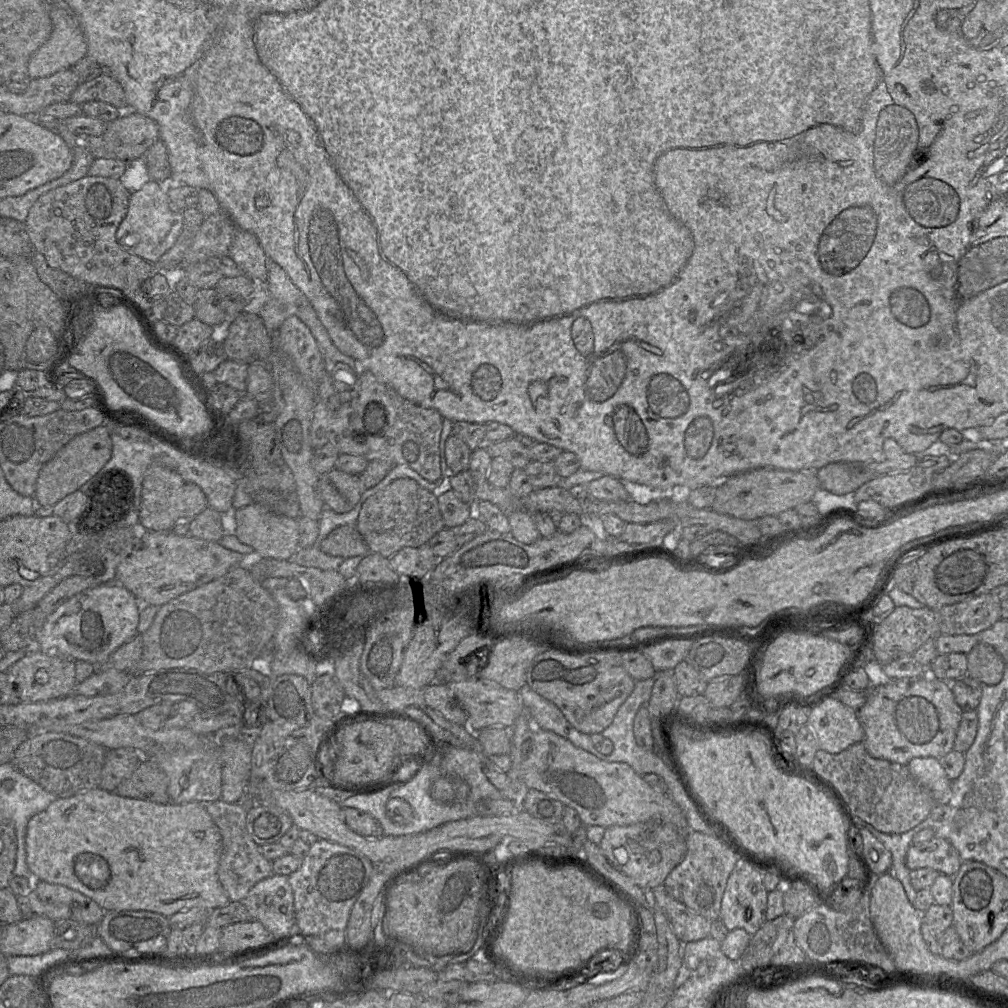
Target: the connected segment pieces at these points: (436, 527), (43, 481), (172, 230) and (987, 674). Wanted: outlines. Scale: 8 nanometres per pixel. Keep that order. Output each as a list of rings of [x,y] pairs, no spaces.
[[[410,478],[396,479],[385,489],[369,497],[362,505],[356,527],[369,551],[381,554],[387,559],[402,548],[419,547],[428,543],[433,536],[446,528],[439,510],[437,496]]]
[[[105,424],[74,437],[40,470],[34,493],[37,506],[54,505],[78,490],[105,466],[111,455],[112,441]]]
[[[149,181],[140,190],[131,194],[128,212],[117,229],[116,240],[123,250],[156,264],[175,244],[182,228],[182,211],[170,205],[166,185]]]
[[[978,643],[967,654],[966,675],[981,684],[998,684],[1006,667],[1001,655],[991,645]]]

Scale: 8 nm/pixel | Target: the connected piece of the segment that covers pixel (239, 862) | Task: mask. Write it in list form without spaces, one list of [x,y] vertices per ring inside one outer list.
[[[200,801],[220,830],[222,837],[222,852],[218,867],[218,879],[230,901],[242,901],[249,890],[264,878],[274,875],[273,861],[267,860],[259,851],[246,828],[248,810],[237,803],[216,801]]]

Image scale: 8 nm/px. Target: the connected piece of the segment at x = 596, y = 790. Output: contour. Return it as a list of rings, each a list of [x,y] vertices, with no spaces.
[[[532,726],[530,751],[521,763],[521,781],[528,789],[536,789],[560,800],[565,807],[577,811],[583,826],[612,825],[626,826],[648,820],[670,822],[686,833],[689,829],[687,820],[680,807],[667,794],[655,791],[641,775],[623,762],[607,762],[575,746],[568,739],[552,732]]]

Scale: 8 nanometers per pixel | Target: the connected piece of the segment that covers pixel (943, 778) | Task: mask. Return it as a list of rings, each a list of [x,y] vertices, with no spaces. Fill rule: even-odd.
[[[916,757],[907,764],[911,775],[927,788],[935,804],[945,804],[951,797],[951,780],[947,777],[940,761],[934,757]]]

